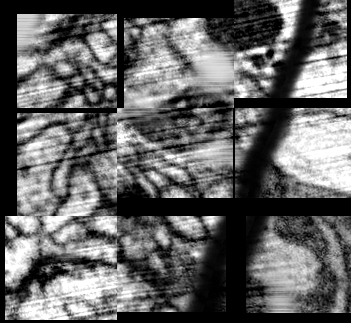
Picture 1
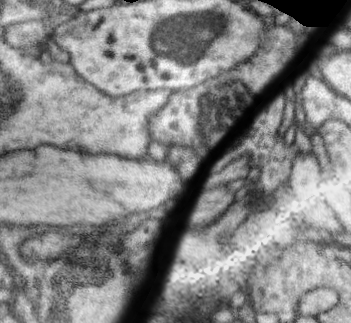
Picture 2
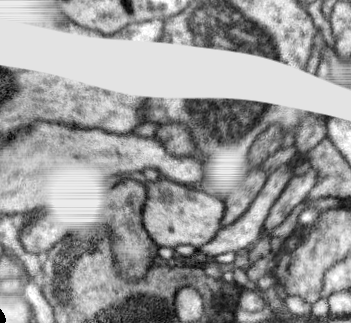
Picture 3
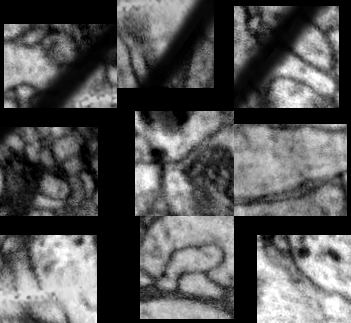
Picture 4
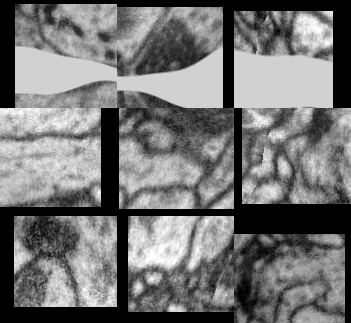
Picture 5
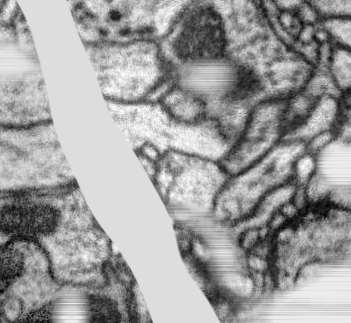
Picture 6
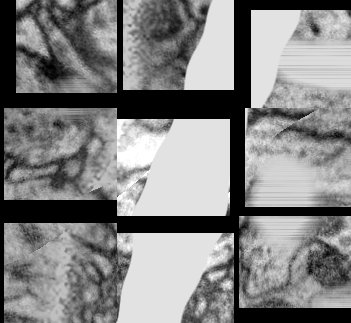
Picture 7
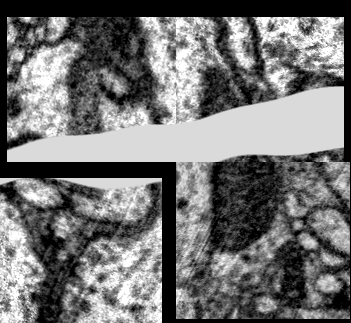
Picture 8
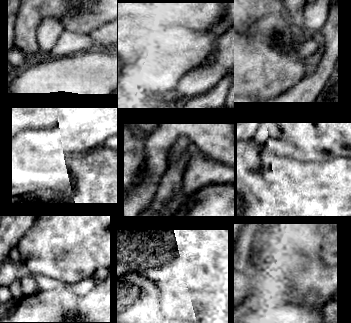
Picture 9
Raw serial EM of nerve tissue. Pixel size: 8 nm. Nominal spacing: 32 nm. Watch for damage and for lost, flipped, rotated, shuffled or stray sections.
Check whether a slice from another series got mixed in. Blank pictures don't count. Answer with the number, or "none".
8

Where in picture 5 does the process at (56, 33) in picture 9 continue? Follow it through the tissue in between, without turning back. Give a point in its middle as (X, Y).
(294, 298)

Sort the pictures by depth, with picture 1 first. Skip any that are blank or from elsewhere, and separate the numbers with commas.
1, 2, 3, 4, 5, 6, 7, 9

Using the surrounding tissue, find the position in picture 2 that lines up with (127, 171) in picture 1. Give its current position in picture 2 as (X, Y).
(254, 181)

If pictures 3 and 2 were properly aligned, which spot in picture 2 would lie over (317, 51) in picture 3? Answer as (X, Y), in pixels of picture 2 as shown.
(287, 122)

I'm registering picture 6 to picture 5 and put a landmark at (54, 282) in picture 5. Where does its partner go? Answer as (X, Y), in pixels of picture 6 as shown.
(30, 255)

